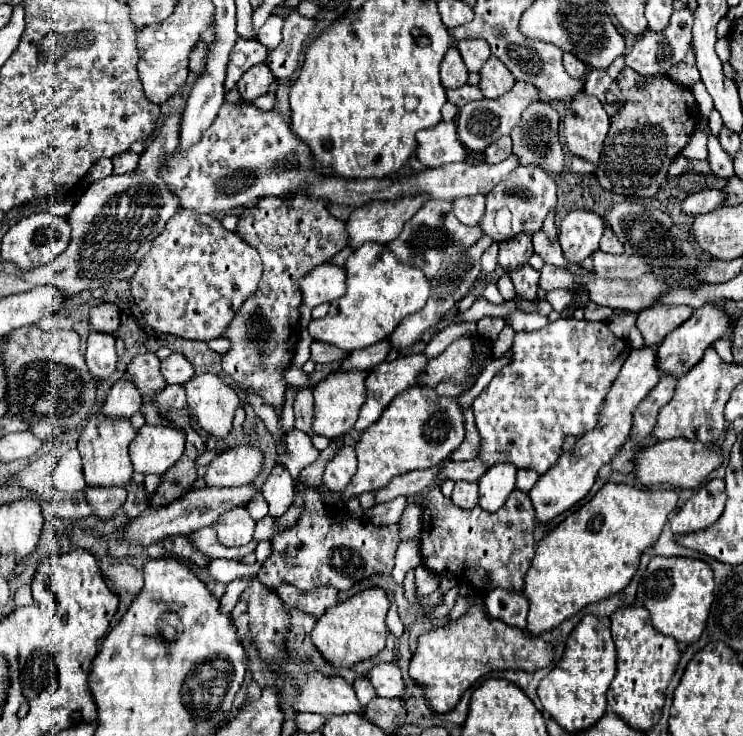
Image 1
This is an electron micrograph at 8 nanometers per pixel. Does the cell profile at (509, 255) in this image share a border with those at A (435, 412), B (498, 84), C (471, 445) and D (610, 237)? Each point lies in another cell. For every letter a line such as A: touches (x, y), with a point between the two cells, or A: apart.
A: apart
B: apart
C: apart
D: apart

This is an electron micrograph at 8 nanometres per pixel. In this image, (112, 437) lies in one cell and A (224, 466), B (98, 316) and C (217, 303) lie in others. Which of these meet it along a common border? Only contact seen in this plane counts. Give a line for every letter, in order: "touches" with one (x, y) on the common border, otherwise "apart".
A: apart
B: apart
C: apart

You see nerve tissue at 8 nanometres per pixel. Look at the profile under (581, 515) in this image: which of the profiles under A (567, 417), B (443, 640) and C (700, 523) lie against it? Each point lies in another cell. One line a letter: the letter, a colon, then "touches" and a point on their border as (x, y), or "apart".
A: apart
B: touches (531, 635)
C: touches (673, 512)

